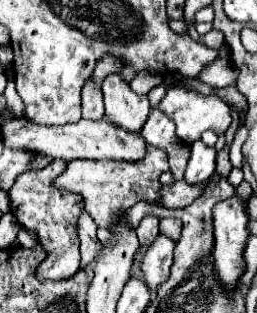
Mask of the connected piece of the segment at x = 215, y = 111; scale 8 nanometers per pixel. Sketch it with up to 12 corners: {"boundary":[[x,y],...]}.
{"boundary":[[169,87],[159,103],[193,143],[205,131],[225,135],[231,109],[217,95]]}

